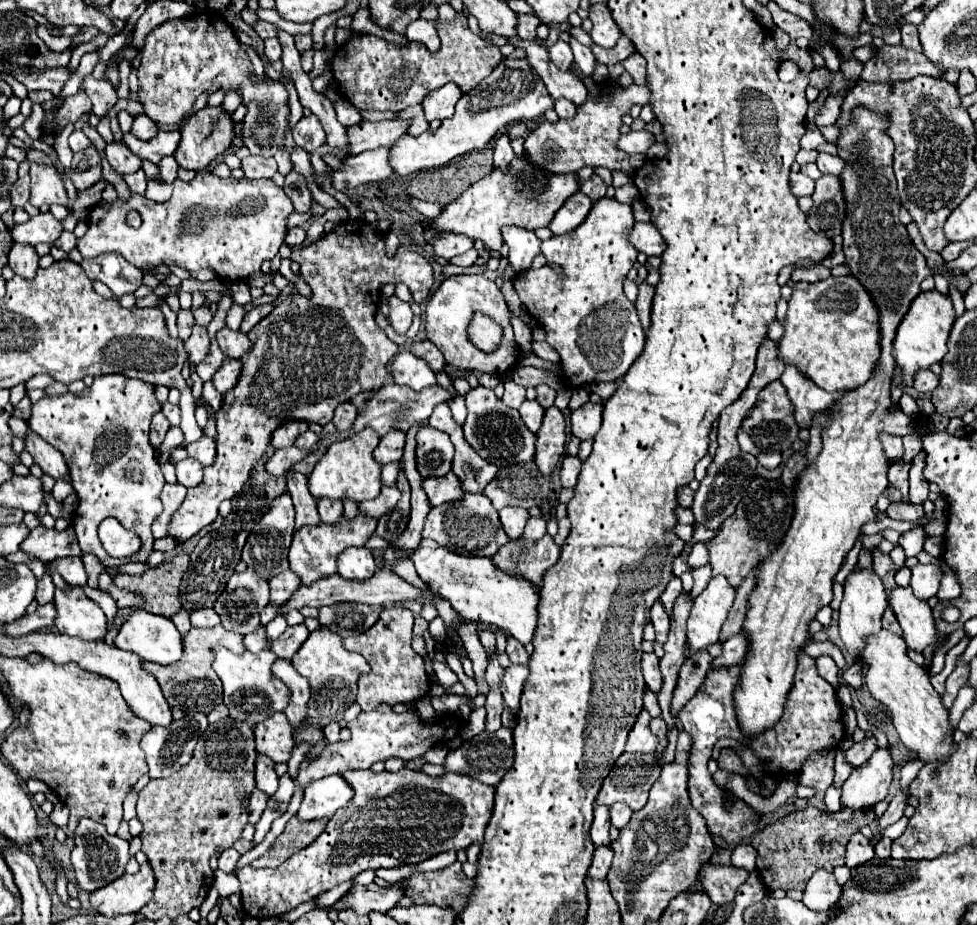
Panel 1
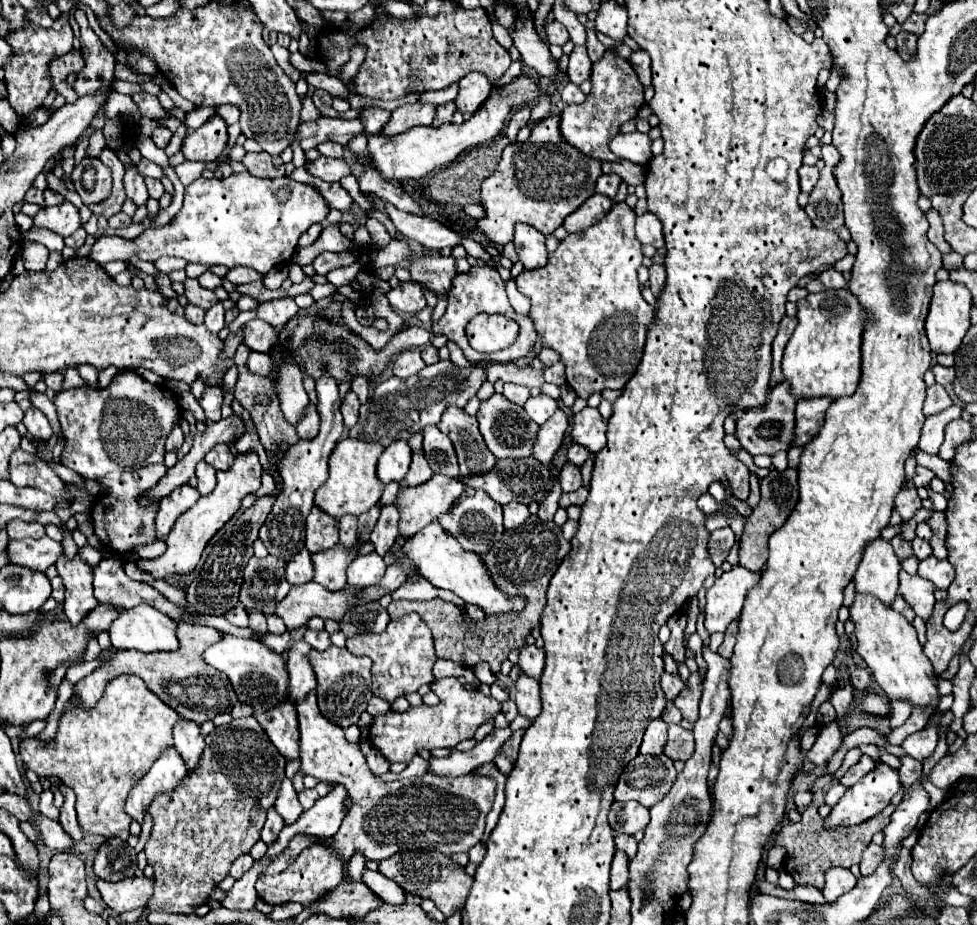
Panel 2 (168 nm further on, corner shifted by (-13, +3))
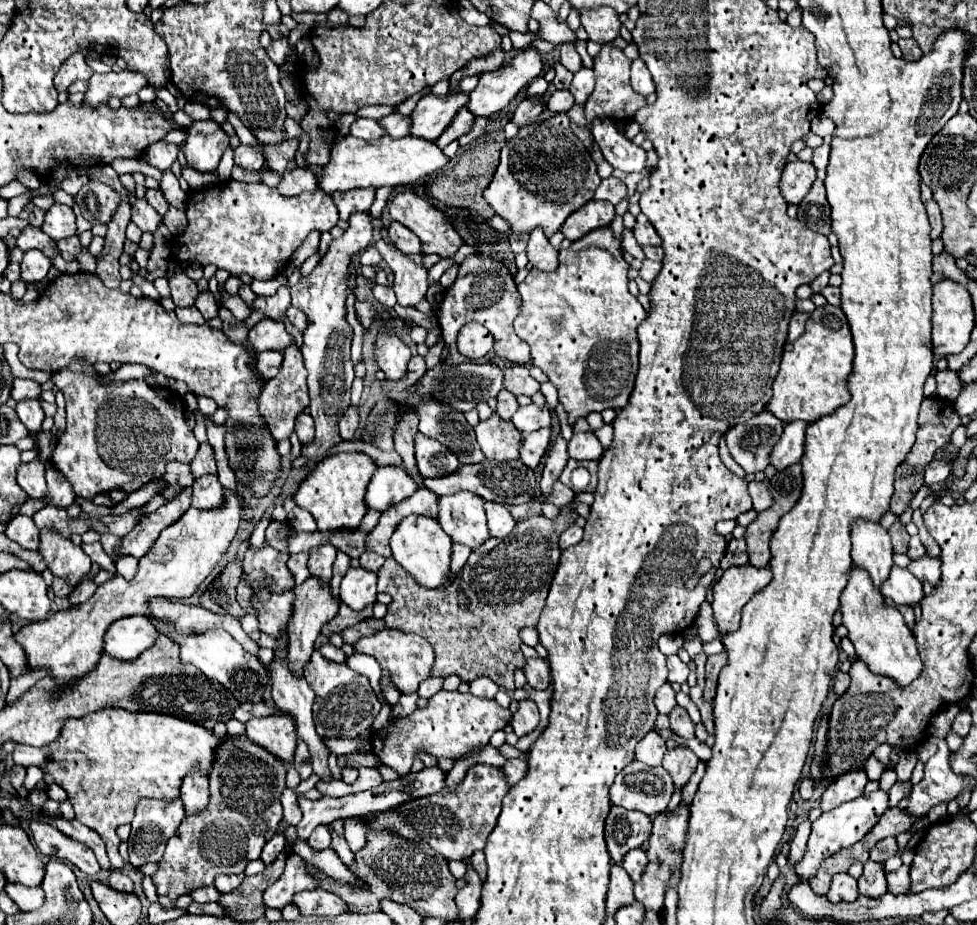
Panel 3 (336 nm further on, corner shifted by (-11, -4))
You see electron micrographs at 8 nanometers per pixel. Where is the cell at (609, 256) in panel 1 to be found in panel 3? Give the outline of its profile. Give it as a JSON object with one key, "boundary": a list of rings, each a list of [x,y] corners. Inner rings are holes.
{"boundary":[[[599,227],[581,237],[569,249],[559,251],[557,271],[543,273],[529,269],[525,281],[517,287],[523,303],[515,319],[515,333],[529,343],[531,363],[547,373],[549,381],[557,387],[559,401],[563,403],[571,425],[577,417],[587,417],[591,411],[625,407],[633,391],[639,353],[637,327],[647,317],[647,311],[627,289],[627,271],[629,263],[623,259],[621,243],[613,239],[609,227]],[[581,241],[589,241],[589,245],[583,247],[579,245]]]}

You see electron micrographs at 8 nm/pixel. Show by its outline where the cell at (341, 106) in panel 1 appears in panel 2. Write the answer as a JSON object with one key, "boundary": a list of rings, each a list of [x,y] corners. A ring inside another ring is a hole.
{"boundary":[[[365,108],[361,112],[363,116],[363,124],[367,134],[381,134],[383,126],[389,122],[391,118],[391,110],[383,110],[383,108]]]}

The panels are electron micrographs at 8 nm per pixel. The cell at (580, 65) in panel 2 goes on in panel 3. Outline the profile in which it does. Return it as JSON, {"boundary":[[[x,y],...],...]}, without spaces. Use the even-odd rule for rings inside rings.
{"boundary":[[[581,67],[581,71],[577,71],[577,73],[575,73],[575,77],[573,77],[573,81],[571,81],[569,91],[573,93],[573,97],[575,97],[575,101],[577,101],[577,103],[585,103],[585,101],[587,101],[587,97],[591,95],[593,87],[595,87],[593,71],[591,71],[589,67]]]}

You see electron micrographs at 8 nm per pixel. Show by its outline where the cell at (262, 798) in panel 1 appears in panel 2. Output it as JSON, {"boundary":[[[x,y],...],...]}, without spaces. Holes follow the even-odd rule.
{"boundary":[[[269,808],[269,812],[267,812],[267,822],[265,822],[263,830],[261,830],[261,840],[263,840],[267,846],[275,844],[275,840],[277,840],[277,836],[279,836],[279,832],[281,832],[283,826],[285,826],[285,824],[283,824],[283,820],[279,820],[279,814],[277,814],[273,808]]]}

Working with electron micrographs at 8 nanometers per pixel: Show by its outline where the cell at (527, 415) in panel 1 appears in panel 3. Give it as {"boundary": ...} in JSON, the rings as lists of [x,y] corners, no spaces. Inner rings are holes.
{"boundary":[[[531,403],[527,407],[519,407],[511,421],[521,433],[533,433],[541,427],[551,425],[551,411],[547,407],[537,407]]]}

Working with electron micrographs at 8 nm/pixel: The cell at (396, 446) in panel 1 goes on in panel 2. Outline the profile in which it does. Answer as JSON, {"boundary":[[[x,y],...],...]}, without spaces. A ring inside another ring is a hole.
{"boundary":[[[397,440],[395,444],[387,446],[385,452],[379,458],[377,464],[377,478],[383,484],[389,482],[401,482],[409,470],[411,464],[411,448],[405,444],[405,440]]]}

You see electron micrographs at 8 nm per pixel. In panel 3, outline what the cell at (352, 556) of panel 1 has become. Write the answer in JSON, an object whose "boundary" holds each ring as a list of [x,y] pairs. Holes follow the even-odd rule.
{"boundary":[[[351,567],[341,581],[341,601],[355,611],[375,603],[377,597],[377,575],[363,567]]]}

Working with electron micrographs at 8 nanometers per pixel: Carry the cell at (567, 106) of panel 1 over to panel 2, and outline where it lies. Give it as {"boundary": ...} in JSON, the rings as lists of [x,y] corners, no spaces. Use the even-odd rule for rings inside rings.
{"boundary":[[[567,84],[567,86],[563,86],[563,90],[561,90],[561,100],[565,102],[565,104],[581,104],[583,102],[583,98],[585,98],[585,94],[579,90],[579,86],[575,86],[575,84]]]}

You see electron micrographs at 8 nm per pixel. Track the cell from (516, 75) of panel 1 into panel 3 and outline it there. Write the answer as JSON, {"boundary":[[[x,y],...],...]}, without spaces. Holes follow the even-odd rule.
{"boundary":[[[347,135],[341,143],[337,143],[331,149],[331,159],[325,165],[323,175],[317,175],[317,181],[323,191],[349,191],[355,187],[399,187],[407,183],[415,183],[417,179],[431,175],[437,169],[443,169],[451,159],[443,153],[441,147],[437,147],[429,139],[421,137],[403,137],[403,139],[391,139],[381,137],[377,143],[365,143],[363,139],[355,139]]]}

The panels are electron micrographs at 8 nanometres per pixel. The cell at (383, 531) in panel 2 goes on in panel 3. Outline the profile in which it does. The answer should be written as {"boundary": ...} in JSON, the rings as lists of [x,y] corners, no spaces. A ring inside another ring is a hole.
{"boundary":[[[365,551],[361,557],[359,557],[359,563],[361,563],[361,567],[365,567],[365,569],[369,569],[369,571],[379,571],[379,567],[383,565],[383,557],[381,555],[377,555],[375,551],[371,553],[371,551]]]}

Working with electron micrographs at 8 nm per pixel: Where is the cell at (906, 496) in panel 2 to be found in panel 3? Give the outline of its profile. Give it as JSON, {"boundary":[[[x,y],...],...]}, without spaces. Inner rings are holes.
{"boundary":[[[927,397],[921,405],[921,413],[919,413],[919,431],[917,431],[917,441],[911,449],[911,453],[907,455],[907,459],[897,467],[895,473],[895,493],[891,499],[891,511],[899,517],[911,503],[911,499],[915,497],[915,493],[923,487],[923,471],[925,467],[931,463],[931,457],[935,453],[937,447],[945,445],[951,437],[951,433],[955,431],[955,427],[961,423],[959,415],[953,409],[953,403],[943,401],[939,397]]]}

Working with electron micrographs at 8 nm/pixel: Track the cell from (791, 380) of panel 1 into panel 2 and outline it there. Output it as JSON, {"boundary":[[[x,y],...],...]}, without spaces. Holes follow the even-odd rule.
{"boundary":[[[799,400],[795,410],[795,438],[789,448],[805,446],[819,432],[823,416],[833,400]]]}

